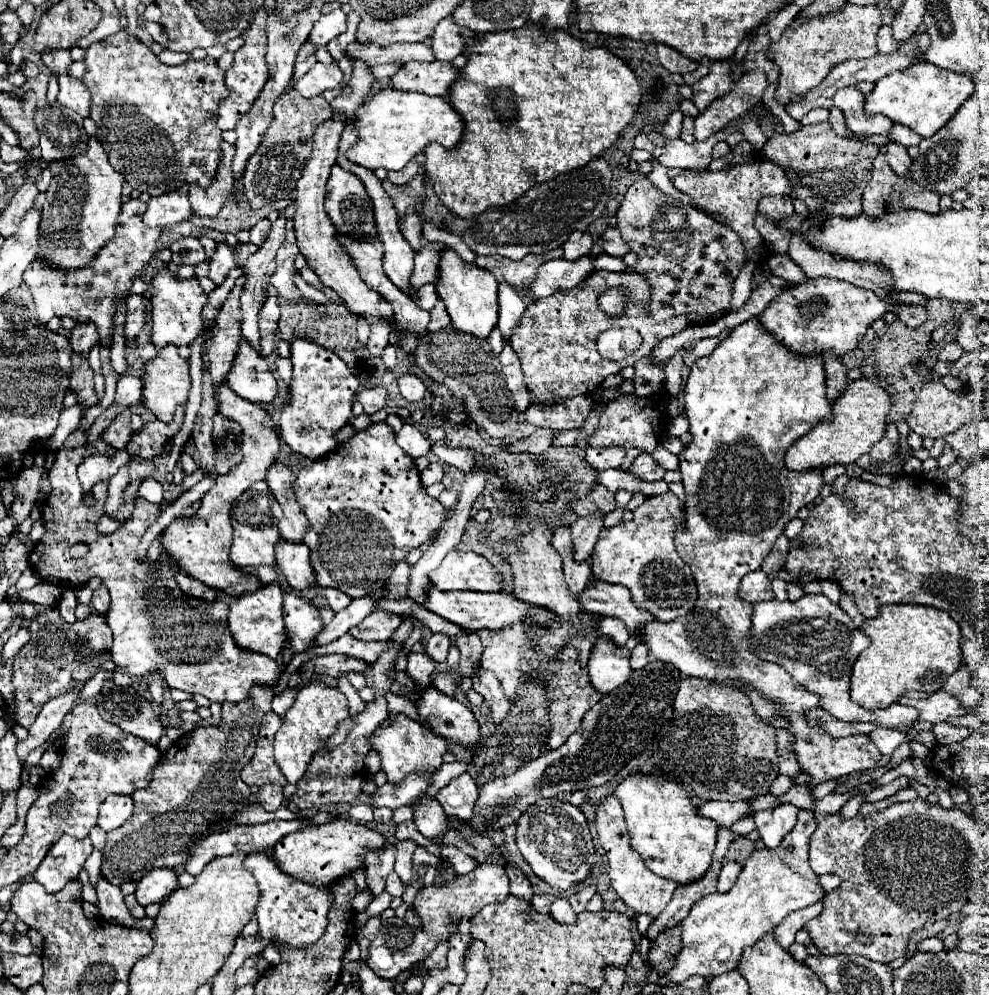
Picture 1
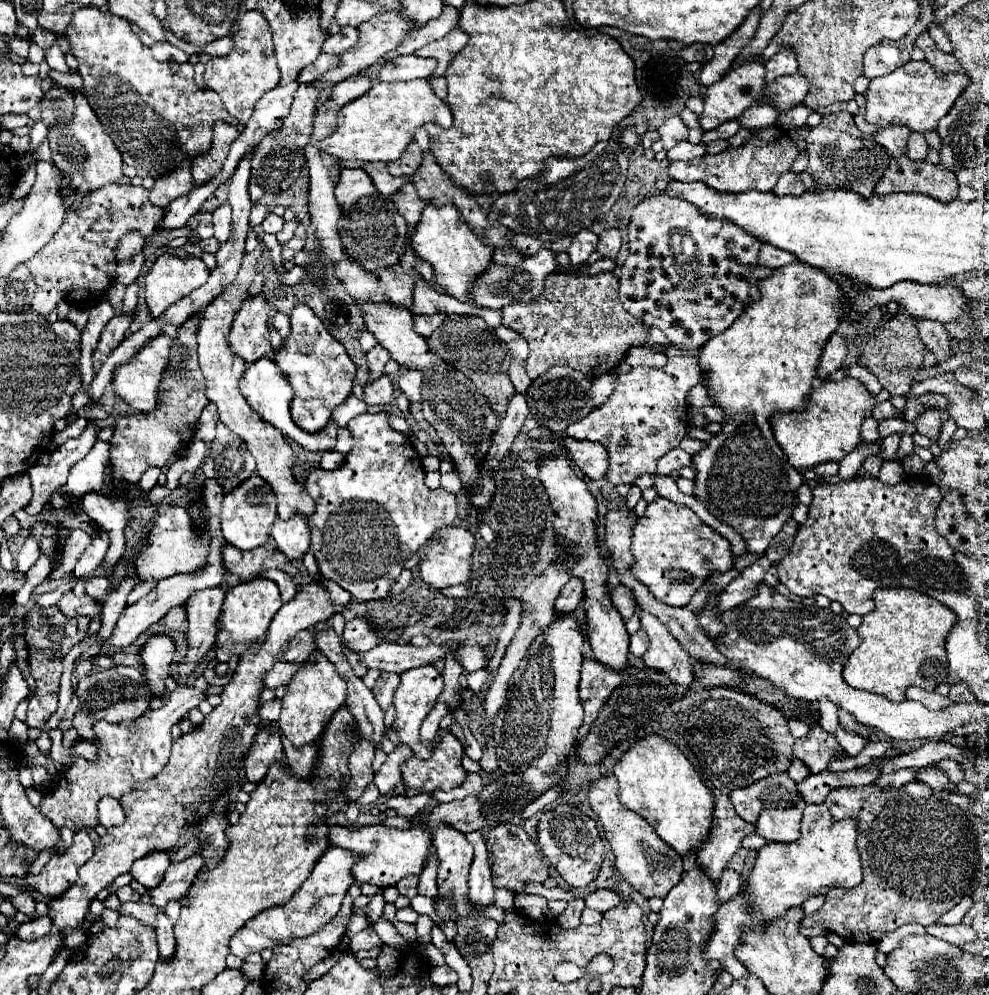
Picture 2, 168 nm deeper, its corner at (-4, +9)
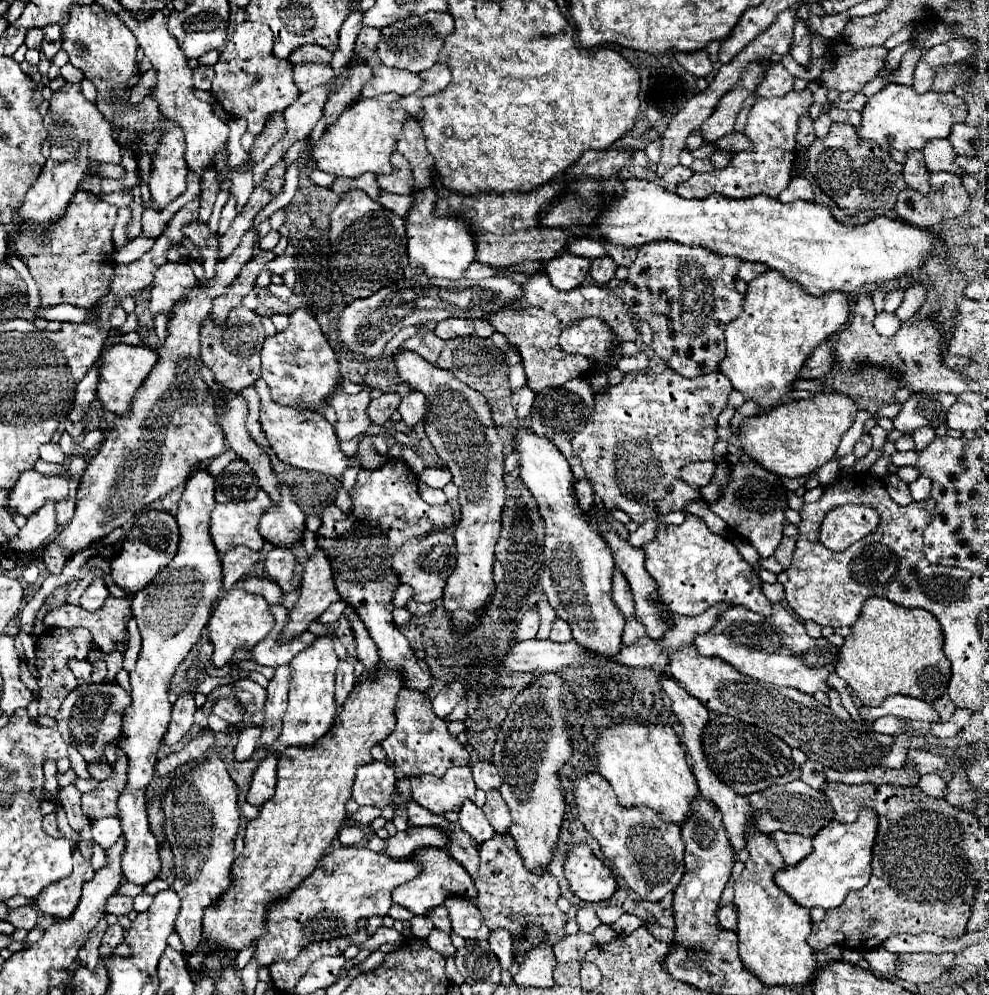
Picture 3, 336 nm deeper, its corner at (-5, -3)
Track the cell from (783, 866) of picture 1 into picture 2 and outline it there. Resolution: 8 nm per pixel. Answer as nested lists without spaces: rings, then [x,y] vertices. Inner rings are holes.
[[[824,803],[806,805],[802,837],[794,843],[766,843],[758,851],[756,863],[750,871],[752,875],[748,875],[742,891],[728,903],[720,905],[714,935],[702,957],[718,959],[734,979],[742,979],[748,975],[748,969],[734,957],[734,949],[740,943],[744,927],[762,931],[770,921],[782,917],[786,909],[802,905],[812,895],[826,895],[832,887],[856,887],[862,881],[856,827],[858,819],[834,821]]]

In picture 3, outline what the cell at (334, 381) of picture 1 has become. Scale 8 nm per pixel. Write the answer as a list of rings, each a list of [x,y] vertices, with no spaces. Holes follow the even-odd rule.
[[[305,309],[293,311],[289,319],[291,323],[285,331],[267,337],[263,343],[263,379],[269,385],[275,403],[299,411],[315,411],[315,405],[327,405],[327,399],[335,393],[335,389],[339,389],[339,361],[333,347],[321,333],[321,327]]]

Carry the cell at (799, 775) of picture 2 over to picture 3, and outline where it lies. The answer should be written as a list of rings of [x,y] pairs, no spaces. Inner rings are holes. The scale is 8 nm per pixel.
[[[805,761],[801,765],[801,781],[811,785],[813,789],[821,789],[825,785],[825,775],[823,775],[823,767],[817,765],[815,761]]]

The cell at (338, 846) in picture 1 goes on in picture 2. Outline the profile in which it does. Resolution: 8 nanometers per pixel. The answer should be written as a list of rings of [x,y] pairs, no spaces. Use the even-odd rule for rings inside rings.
[[[384,825],[372,827],[330,827],[330,845],[338,845],[360,855],[354,865],[354,877],[360,883],[372,883],[380,889],[396,885],[406,875],[420,877],[432,847],[432,835],[424,829],[390,829]]]

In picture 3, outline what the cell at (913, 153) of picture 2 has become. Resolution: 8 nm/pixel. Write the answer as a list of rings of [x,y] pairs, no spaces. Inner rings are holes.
[[[931,139],[925,149],[923,149],[923,155],[925,155],[925,165],[929,171],[955,171],[955,173],[961,173],[961,169],[957,169],[953,165],[953,159],[955,159],[955,151],[951,149],[951,143],[947,139]]]

